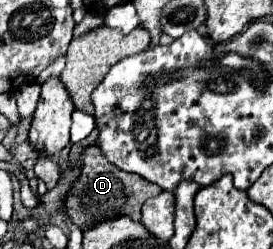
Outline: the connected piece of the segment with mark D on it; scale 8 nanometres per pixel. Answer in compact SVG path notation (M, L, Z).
M92 145L84 151L84 167L80 171L80 177L74 181L64 205L68 209L68 215L72 217L72 221L80 227L84 225L92 225L96 221L104 221L104 219L112 219L112 217L120 217L122 215L128 215L132 217L134 221L140 221L142 217L142 205L146 199L158 195L162 189L146 179L142 179L140 175L134 175L134 173L126 173L126 171L120 171L118 167L114 167L104 155L102 151Z

